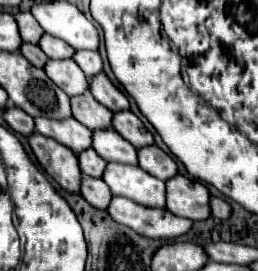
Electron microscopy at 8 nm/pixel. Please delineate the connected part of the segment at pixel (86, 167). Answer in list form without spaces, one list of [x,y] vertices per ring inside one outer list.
[[[93,148],[79,154],[79,164],[81,164],[81,172],[91,178],[101,178],[105,172],[105,166],[107,166],[107,162]]]

